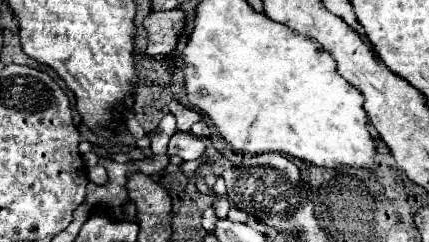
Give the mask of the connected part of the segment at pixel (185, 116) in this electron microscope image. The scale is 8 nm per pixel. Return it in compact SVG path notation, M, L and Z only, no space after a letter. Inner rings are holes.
M173 100L169 108L171 108L173 116L177 118L177 130L181 130L181 132L189 132L191 130L191 124L195 124L195 122L199 122L203 118L199 112L195 112L191 108L185 108L177 100Z

